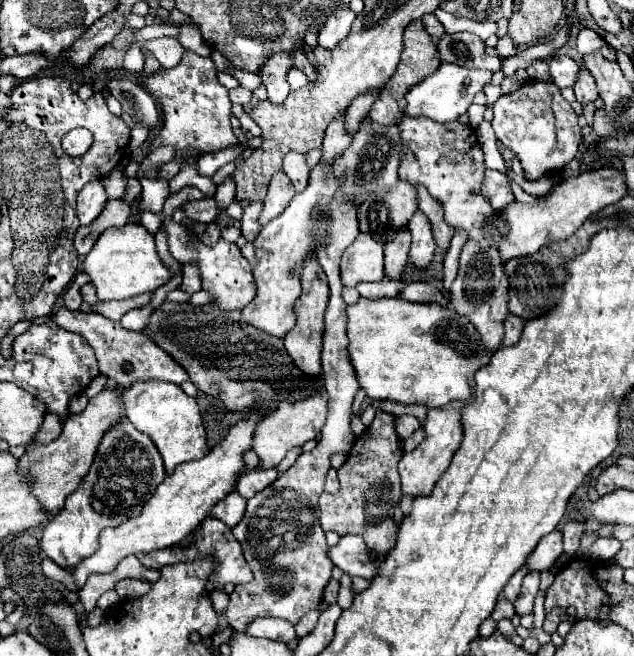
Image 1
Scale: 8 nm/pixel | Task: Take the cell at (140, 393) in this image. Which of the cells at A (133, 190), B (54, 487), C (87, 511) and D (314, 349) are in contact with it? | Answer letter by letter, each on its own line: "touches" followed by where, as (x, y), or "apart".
A: apart
B: touches (122, 404)
C: touches (151, 439)
D: apart

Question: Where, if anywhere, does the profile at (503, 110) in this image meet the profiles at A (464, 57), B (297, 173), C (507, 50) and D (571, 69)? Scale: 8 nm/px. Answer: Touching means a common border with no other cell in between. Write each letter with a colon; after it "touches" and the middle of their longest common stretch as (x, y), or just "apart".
A: apart
B: apart
C: apart
D: touches (556, 85)

